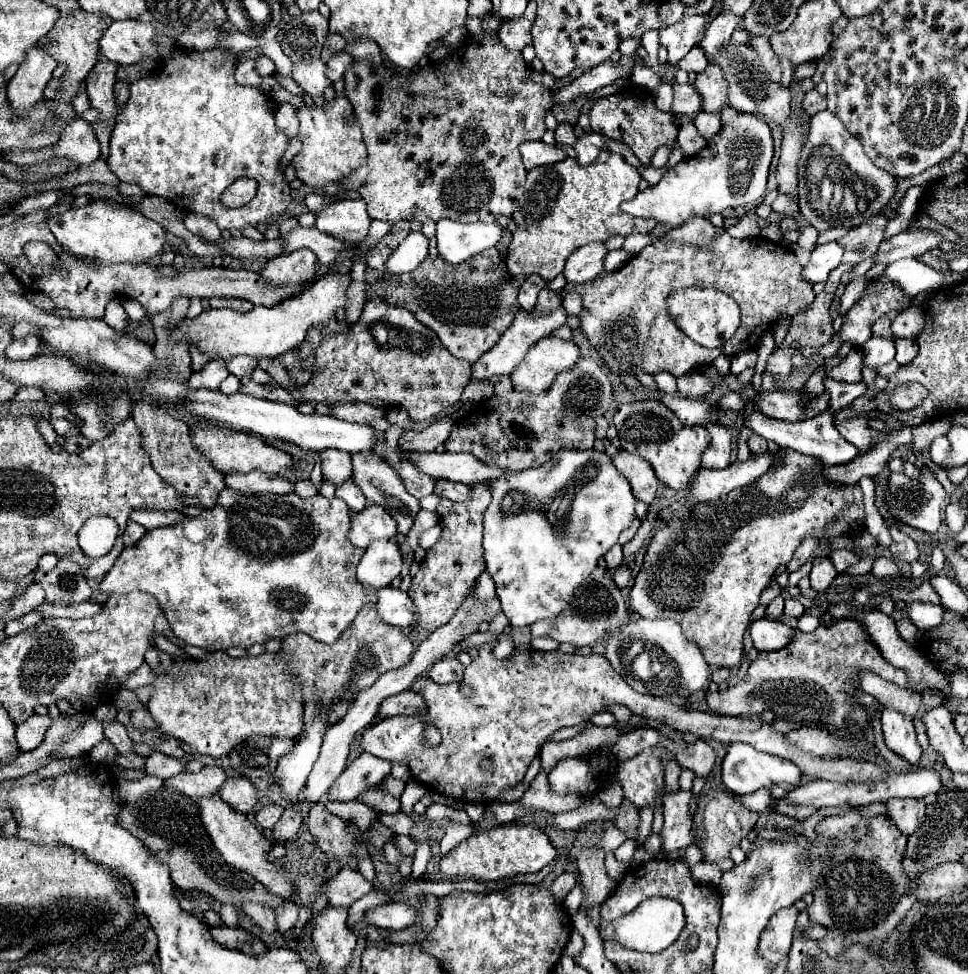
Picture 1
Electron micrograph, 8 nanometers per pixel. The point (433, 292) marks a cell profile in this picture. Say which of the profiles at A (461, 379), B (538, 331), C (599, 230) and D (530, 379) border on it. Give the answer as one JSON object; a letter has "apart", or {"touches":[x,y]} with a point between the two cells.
{"A":{"touches":[427,326]},"B":{"touches":[498,339]},"C":{"touches":[507,270]},"D":"apart"}

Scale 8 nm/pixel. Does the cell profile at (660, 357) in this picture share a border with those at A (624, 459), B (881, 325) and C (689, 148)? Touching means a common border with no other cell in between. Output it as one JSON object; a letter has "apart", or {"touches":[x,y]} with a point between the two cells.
{"A":"apart","B":"apart","C":"apart"}

